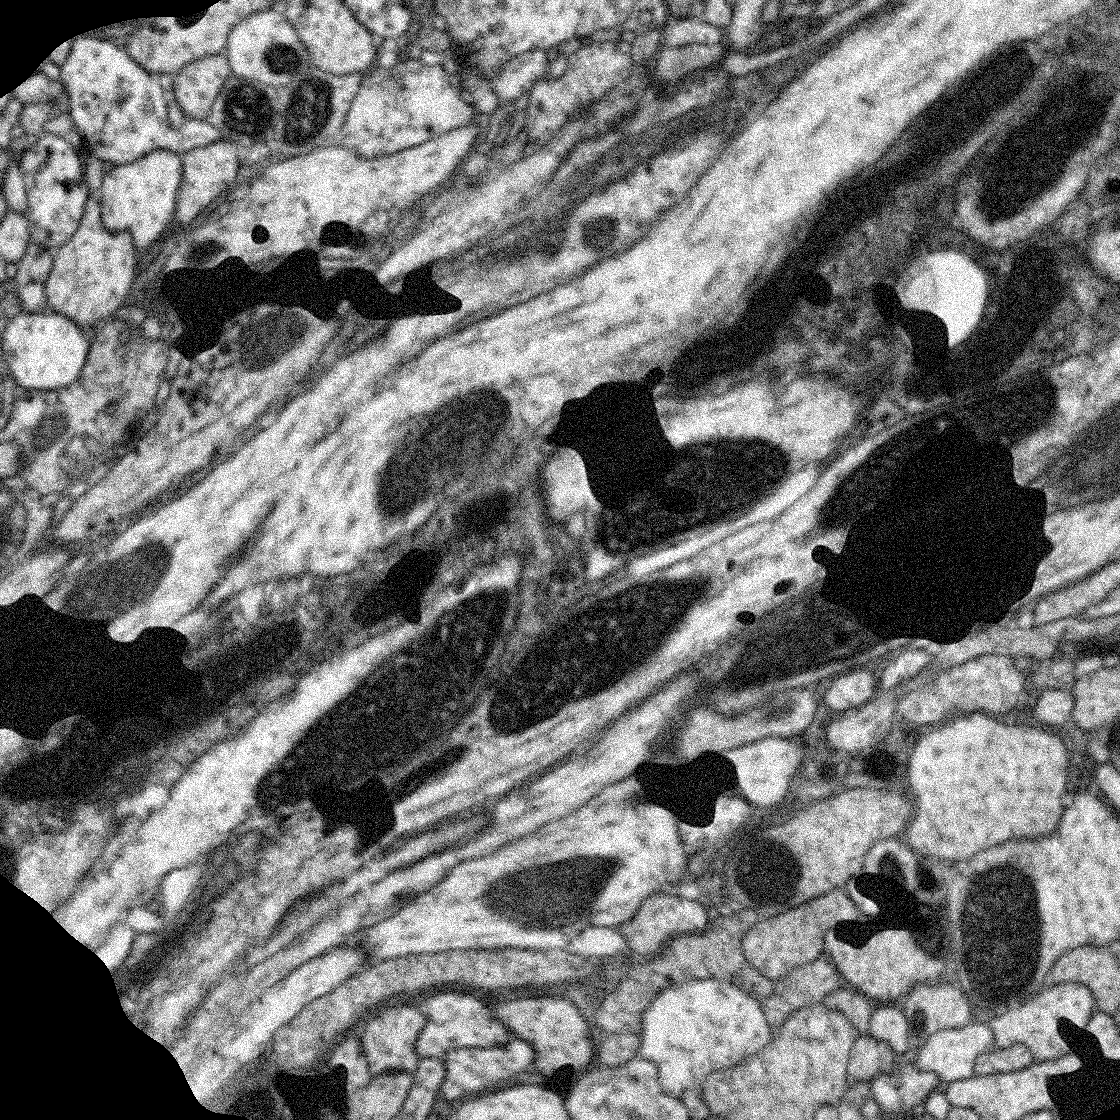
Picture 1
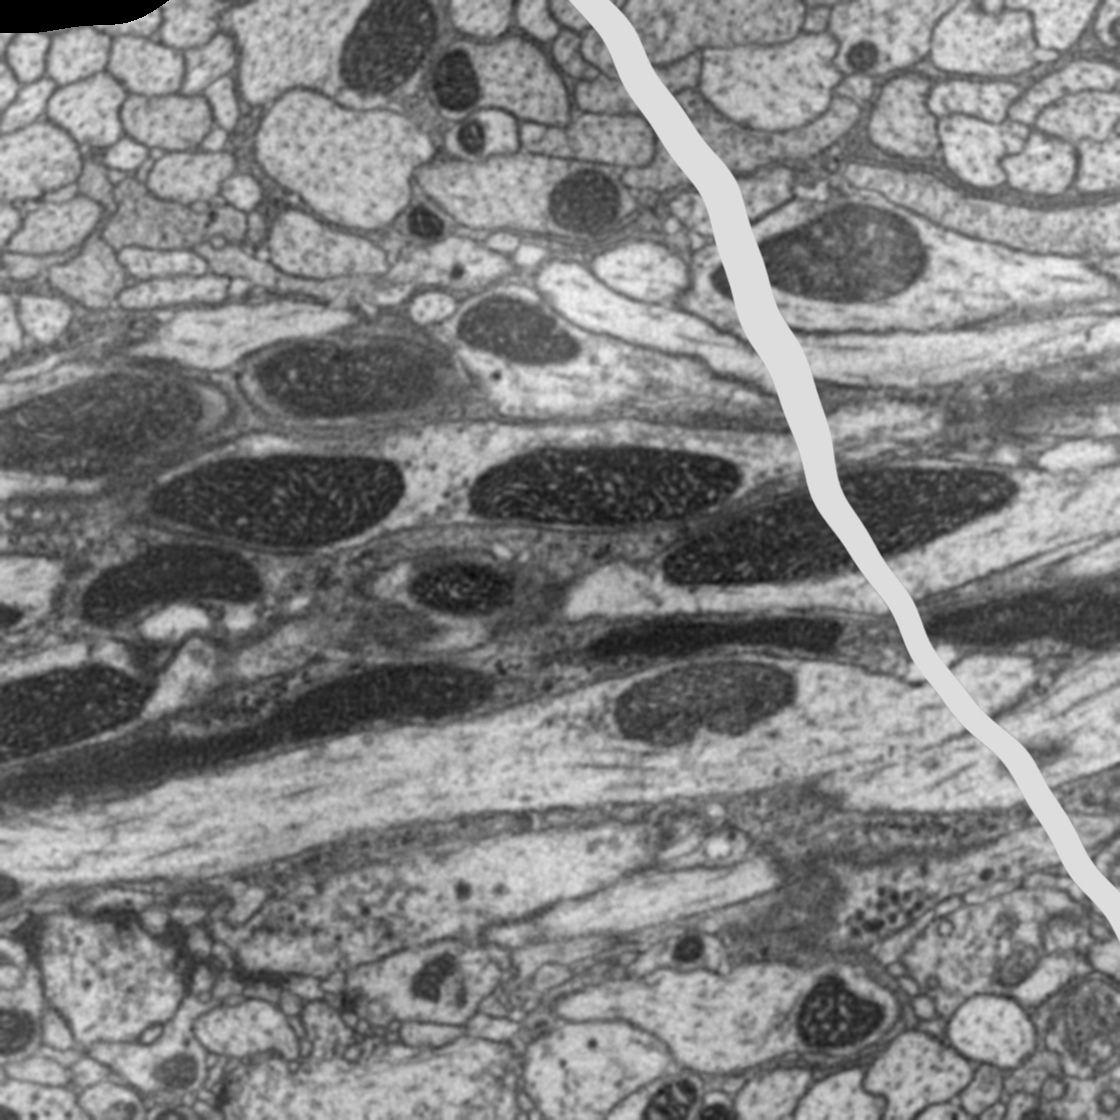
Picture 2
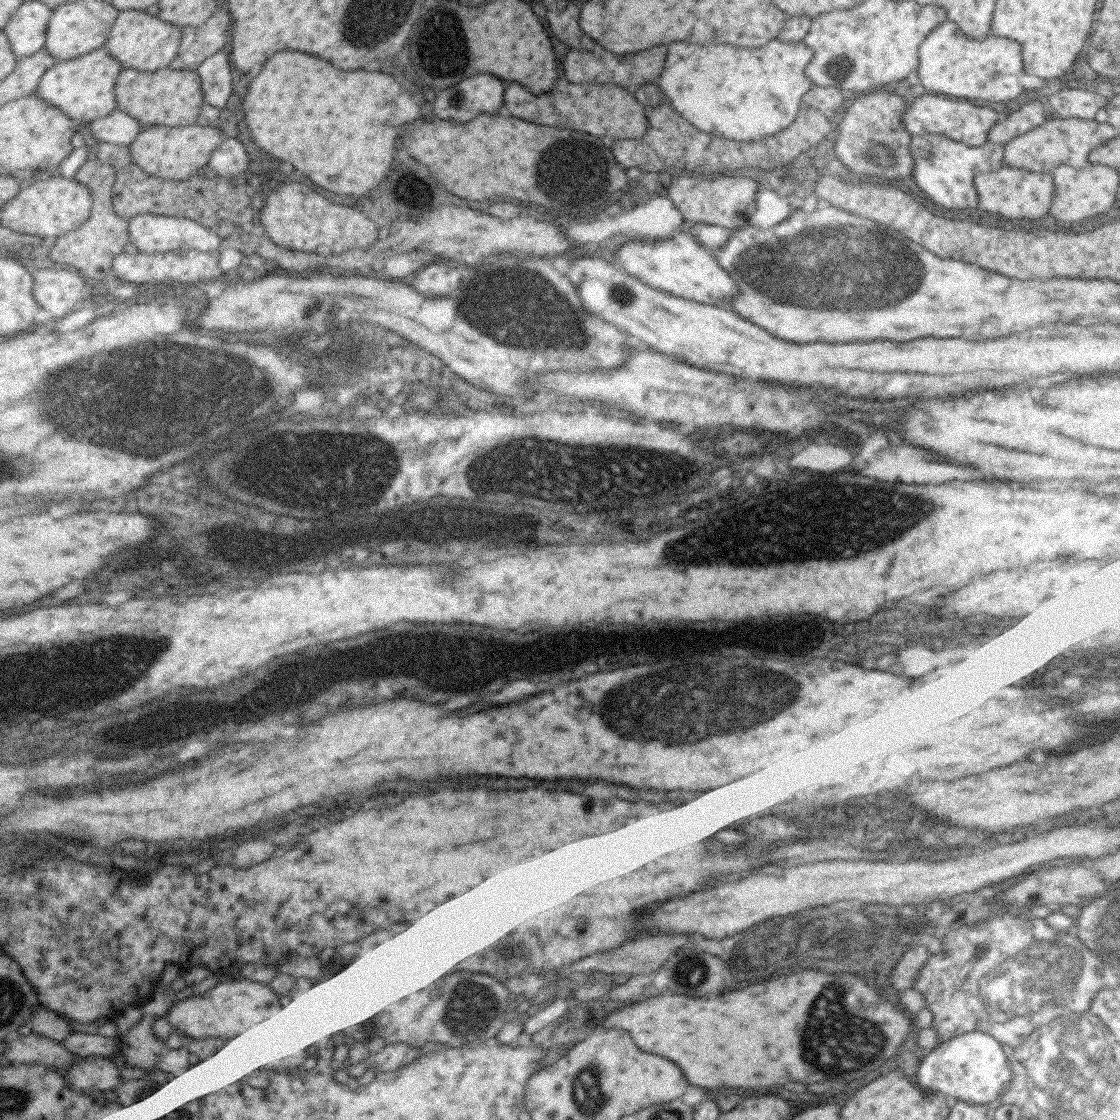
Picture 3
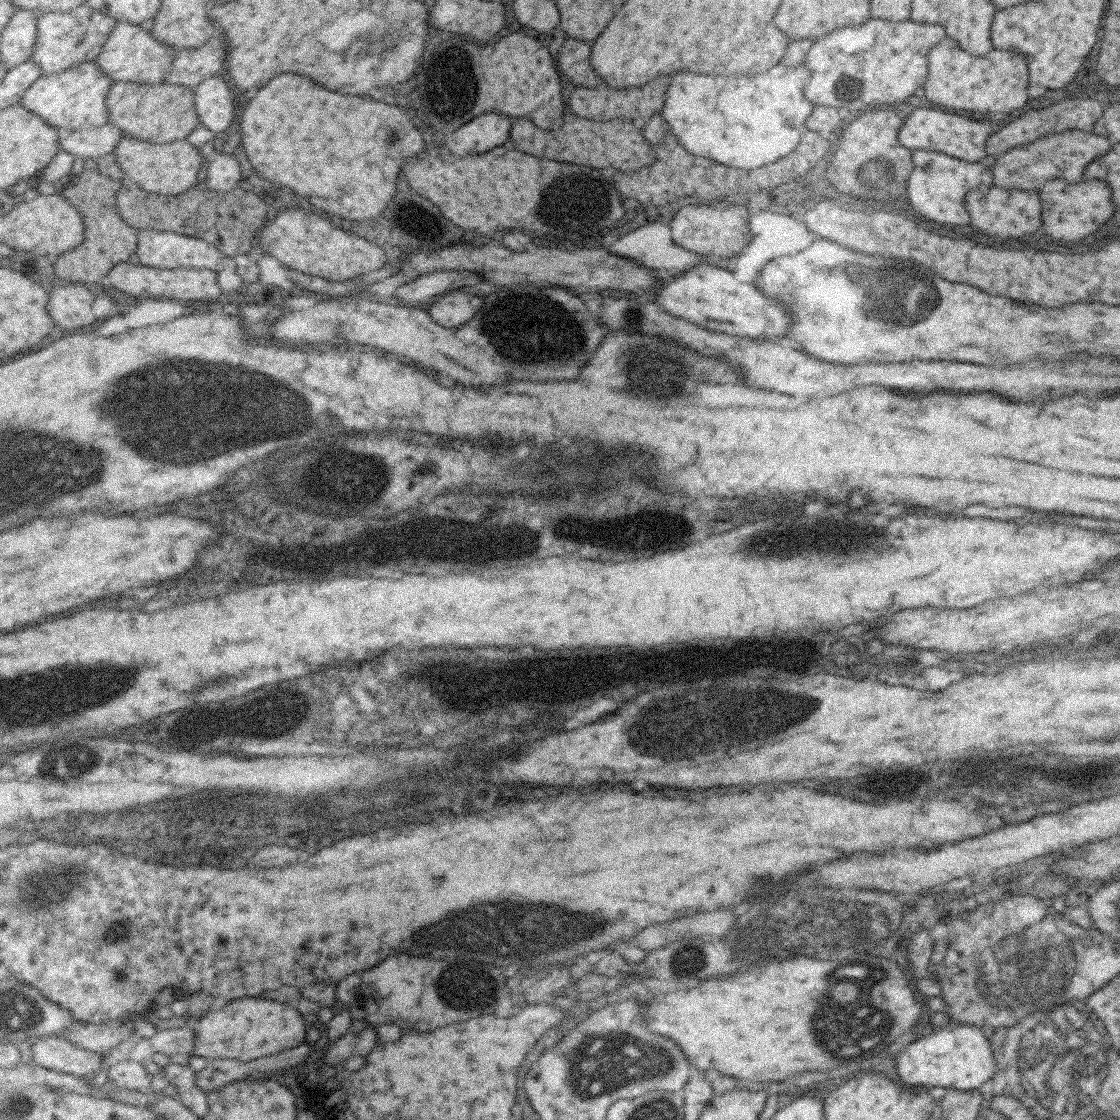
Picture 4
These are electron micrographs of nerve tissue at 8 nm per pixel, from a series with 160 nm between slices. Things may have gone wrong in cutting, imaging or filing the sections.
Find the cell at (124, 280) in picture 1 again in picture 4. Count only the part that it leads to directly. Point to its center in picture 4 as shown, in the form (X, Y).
(873, 1115)

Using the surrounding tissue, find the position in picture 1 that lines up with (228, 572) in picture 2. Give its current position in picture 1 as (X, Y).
(923, 391)

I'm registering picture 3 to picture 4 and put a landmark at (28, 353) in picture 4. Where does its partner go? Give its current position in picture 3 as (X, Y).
(22, 342)

